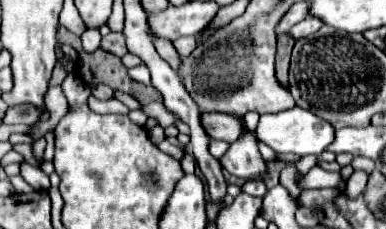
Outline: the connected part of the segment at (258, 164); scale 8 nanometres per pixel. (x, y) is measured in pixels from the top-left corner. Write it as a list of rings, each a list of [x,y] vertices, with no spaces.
[[[247,132],[237,142],[233,142],[229,146],[229,150],[223,154],[223,160],[219,160],[219,162],[229,174],[245,178],[245,180],[263,178],[265,170],[267,170],[265,160],[257,150],[255,136],[251,132]]]

